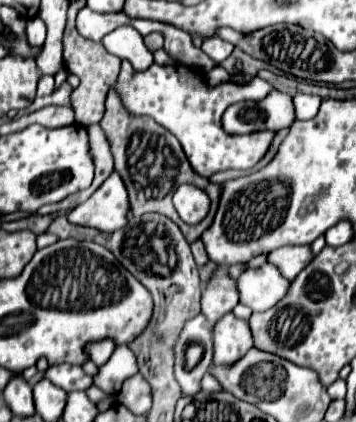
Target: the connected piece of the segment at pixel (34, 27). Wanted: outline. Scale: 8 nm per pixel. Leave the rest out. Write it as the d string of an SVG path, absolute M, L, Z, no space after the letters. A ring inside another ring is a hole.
M32 18L32 20L28 20L26 30L28 30L28 34L26 34L28 42L32 42L34 48L40 48L44 44L44 36L46 36L44 22L40 18Z

